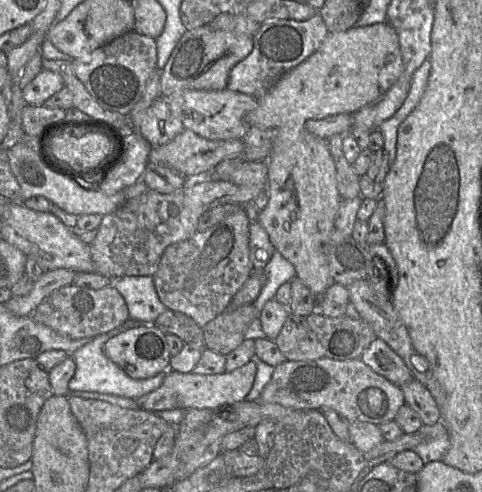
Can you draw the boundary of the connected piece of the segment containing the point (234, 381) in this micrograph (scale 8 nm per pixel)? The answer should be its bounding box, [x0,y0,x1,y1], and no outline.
[135,360,257,412]

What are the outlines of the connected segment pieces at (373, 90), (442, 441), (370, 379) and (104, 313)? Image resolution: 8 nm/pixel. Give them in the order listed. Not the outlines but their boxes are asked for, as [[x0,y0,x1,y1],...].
[[244,22,403,298],[413,421,449,464],[258,357,405,426],[32,284,130,339]]

